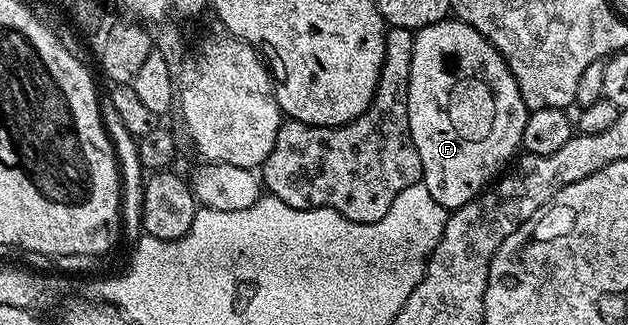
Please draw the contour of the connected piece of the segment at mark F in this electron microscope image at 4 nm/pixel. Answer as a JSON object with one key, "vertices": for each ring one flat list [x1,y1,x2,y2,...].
{"vertices":[[447,19,417,30,413,63,410,115,414,137,422,149,422,161,426,161,426,181,430,181,428,193,436,199,437,205,453,211,477,197,515,160,522,149,528,110,520,87,500,51,496,51,496,47,492,47,492,43,468,23]]}

